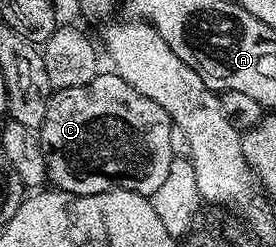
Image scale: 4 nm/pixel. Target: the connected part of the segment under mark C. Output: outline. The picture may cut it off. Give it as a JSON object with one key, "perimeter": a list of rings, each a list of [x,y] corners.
{"perimeter":[[[102,72],[95,80],[91,80],[91,84],[83,84],[83,88],[63,88],[50,97],[47,104],[47,116],[39,128],[41,154],[45,158],[45,177],[56,189],[65,190],[68,194],[98,194],[108,190],[130,190],[136,194],[151,196],[155,192],[155,188],[160,188],[163,180],[167,180],[167,168],[171,168],[174,160],[171,148],[173,129],[175,129],[175,125],[172,118],[169,117],[169,113],[163,108],[159,108],[159,104],[155,104],[155,100],[147,100],[147,96],[135,92],[135,88],[131,88],[131,84],[127,84],[115,72]]]}

